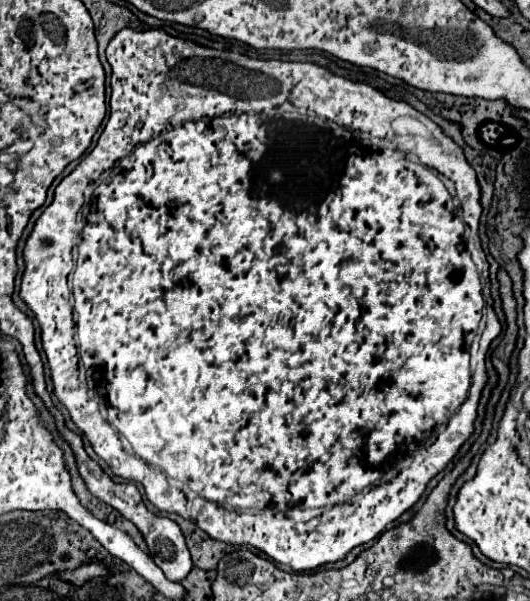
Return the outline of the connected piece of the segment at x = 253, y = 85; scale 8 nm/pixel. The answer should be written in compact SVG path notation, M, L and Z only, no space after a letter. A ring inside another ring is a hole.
M123 28L123 30L119 30L119 34L115 34L113 40L111 40L109 46L107 46L107 60L109 60L109 64L111 64L111 68L113 68L113 74L111 74L111 90L113 90L113 92L111 92L111 116L109 116L109 124L105 124L103 134L101 134L101 138L99 138L95 148L79 162L79 166L77 166L69 176L65 176L65 178L57 184L53 202L43 210L43 214L41 214L39 220L35 222L35 226L33 226L33 230L31 230L27 242L25 242L25 248L23 248L25 272L23 272L23 276L21 276L19 298L29 306L29 310L35 314L35 320L39 322L39 328L41 328L41 344L47 356L49 370L51 370L53 394L55 394L55 398L59 400L59 404L67 408L67 412L69 412L71 420L75 422L75 426L79 428L79 432L89 440L89 444L91 444L91 448L95 450L95 454L97 454L101 460L107 462L107 466L111 468L111 472L113 472L113 474L119 474L121 478L125 478L125 480L129 480L129 482L141 484L141 486L145 488L147 500L149 500L155 508L159 508L161 512L169 512L169 514L173 512L173 514L183 516L185 520L195 522L195 524L197 524L205 534L209 534L213 540L221 540L221 542L227 542L227 544L233 544L233 546L249 544L249 546L253 546L253 548L259 548L259 550L265 552L269 558L273 558L275 562L279 562L279 564L283 564L283 566L289 566L289 568L295 570L295 572L303 572L303 570L311 572L311 570L317 570L317 568L323 566L323 564L337 562L337 560L345 558L347 552L349 552L351 548L375 540L375 538L385 530L387 524L391 524L391 522L397 520L403 512L407 512L407 510L421 498L421 494L425 492L429 480L431 480L433 476L437 476L441 470L445 470L445 466L455 458L455 454L459 452L459 448L461 448L461 446L469 440L469 436L473 434L473 428L475 428L473 424L475 424L475 418L477 418L477 406L479 406L482 390L488 379L485 365L486 353L491 342L499 336L502 331L501 324L493 309L493 302L490 299L487 301L486 305L486 327L481 335L479 350L477 354L470 359L469 368L469 348L471 348L471 342L473 342L473 338L475 338L475 334L477 334L477 330L479 330L479 322L481 322L481 316L483 316L481 310L483 310L483 304L485 304L485 302L483 302L483 294L481 294L479 272L477 272L477 266L475 266L473 260L471 260L471 254L469 254L467 246L465 246L465 240L463 240L465 228L463 228L461 220L457 218L457 210L459 214L461 214L461 210L463 210L463 220L465 220L465 224L467 224L471 236L473 236L475 240L479 240L479 234L477 234L477 232L479 232L479 218L481 218L483 206L481 206L481 188L479 188L475 170L467 164L461 146L457 146L449 136L443 134L443 130L441 130L433 120L429 120L425 114L421 114L419 110L415 110L415 108L409 106L407 102L403 102L403 100L391 100L391 98L387 98L383 92L375 90L375 88L369 86L369 84L359 84L359 82L351 82L351 80L347 80L347 78L335 76L335 74L331 74L327 68L317 66L317 64L311 64L311 62L255 60L255 58L243 56L243 54L233 54L233 52L225 52L225 50L215 50L215 48L209 48L209 46L201 46L201 44L197 44L197 42L193 42L193 40L183 40L183 38L169 36L169 34L163 32L161 28L151 28L151 30ZM285 102L293 104L295 108L305 108L305 110L313 110L313 112L299 112L299 114L297 114L293 108L271 108L271 106L281 106L281 104L285 104ZM235 108L253 108L253 112L255 112L255 108L263 108L263 110L257 112L257 114L247 114L247 112L243 112L243 114L239 114L239 116L237 116L237 114L227 114L227 112L237 112ZM407 116L417 118L419 124L417 124L411 132L407 132L407 134L397 134L397 132L391 128L391 122L395 122L397 118L407 118ZM391 140L397 144L397 148L391 146L391 144L393 144ZM245 144L249 144L247 148L251 148L251 150L241 152L241 148L245 148ZM399 150L403 150L403 152L415 152L415 154L421 158L423 166L421 166L421 164L415 164L415 162L409 162L409 160L405 158L405 154L399 152ZM299 164L305 164L305 166L315 164L315 168L321 170L321 172L291 172L291 168L299 168ZM107 168L111 168L109 176L105 178L105 182L101 182L101 184L95 188L95 192L93 192L89 204L83 206L83 190L85 190L93 180L97 180L97 178L101 176L101 172L105 172ZM455 194L457 194L457 198L459 198L459 202L461 202L461 210L456 202ZM81 206L83 206L85 226L83 226L83 230L79 232L79 238L77 238L75 218L77 218L77 212L81 210ZM75 244L79 244L79 260L77 260L77 266L75 266L75 272L73 272L73 290L71 290L71 292L73 292L73 296L75 296L73 310L77 312L77 324L73 324L73 316L71 316L73 312L71 312L71 304L69 304L69 286L67 286L67 276L69 276L69 272L71 272L71 268L73 268L71 248L73 248ZM75 342L77 342L77 348L79 348L79 358L81 358L81 362L83 362L83 366L85 366L85 380L79 378ZM419 444L423 444L423 446L419 448L419 452L415 454L415 460L411 462L411 450L409 450L409 448L419 446Z

